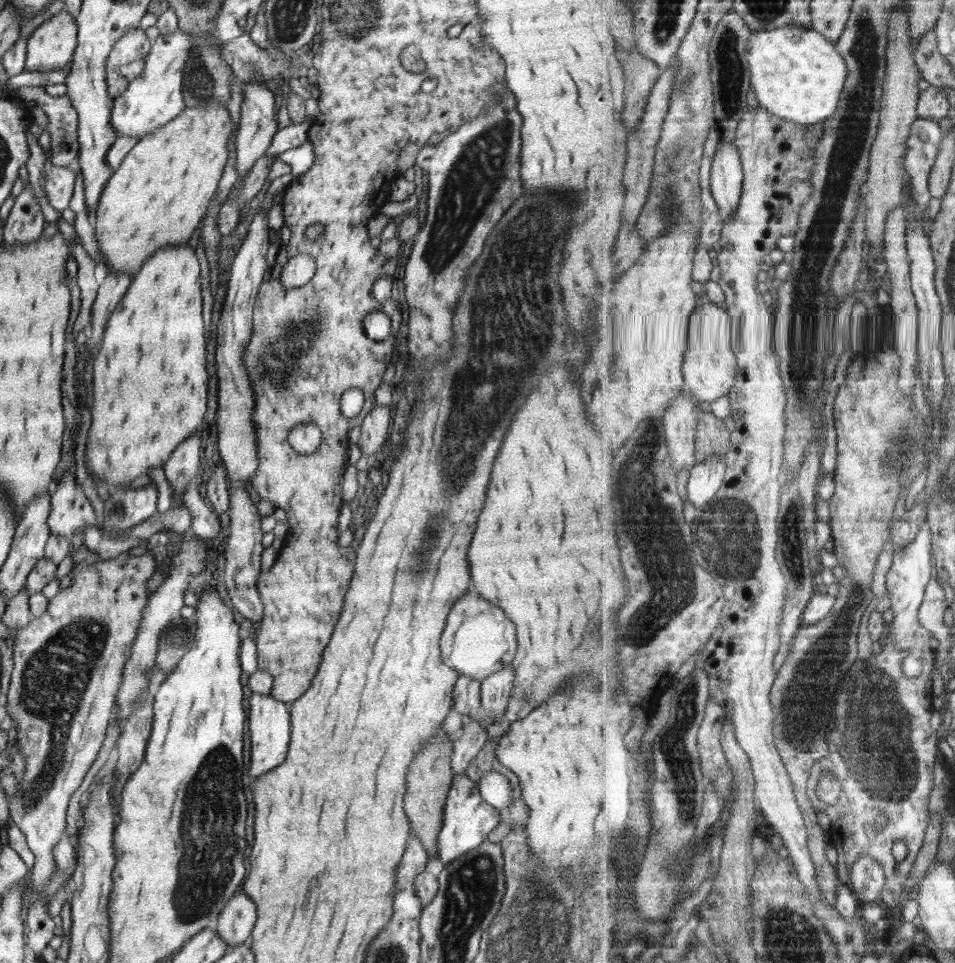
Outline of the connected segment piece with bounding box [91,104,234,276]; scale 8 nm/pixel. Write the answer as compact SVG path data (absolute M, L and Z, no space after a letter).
M210 104L208 108L184 108L178 116L175 116L169 123L158 127L156 131L152 131L150 134L143 136L134 146L133 149L126 154L124 160L120 163L120 166L112 173L112 176L108 179L106 186L103 188L98 208L93 218L91 219L94 227L94 232L100 246L100 250L106 260L108 260L108 266L110 266L110 272L116 270L116 272L128 272L132 276L138 274L140 266L142 266L142 260L148 260L148 256L152 256L159 248L166 245L181 245L194 241L196 234L195 230L198 228L198 224L201 224L209 201L215 196L218 188L218 182L224 174L224 168L226 168L226 162L228 162L228 140L234 134L234 122L230 117L230 112L227 106L222 104Z

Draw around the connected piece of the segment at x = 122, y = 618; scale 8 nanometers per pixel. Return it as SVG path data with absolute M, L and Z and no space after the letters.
M82 545L79 549L71 549L70 555L76 560L76 567L74 567L70 574L72 585L69 588L60 590L59 593L49 600L46 611L38 618L33 617L31 621L24 627L22 627L12 638L13 640L13 661L14 668L11 674L9 691L7 694L7 706L4 708L5 712L8 712L13 720L13 724L18 726L18 737L20 738L21 747L23 748L24 760L25 760L25 772L20 779L20 786L18 786L18 793L14 793L14 797L10 797L8 801L8 808L10 809L10 817L25 834L26 841L32 852L36 857L36 864L31 868L32 874L30 880L30 887L36 888L38 892L45 890L50 883L51 877L58 869L56 866L56 860L54 860L54 847L60 842L60 839L66 834L66 813L68 812L68 806L70 804L70 798L80 788L82 782L84 782L84 776L86 772L90 770L92 762L96 760L96 756L102 742L106 738L106 728L108 728L108 720L112 717L112 709L115 708L115 700L122 684L124 667L127 658L131 655L131 648L134 644L135 637L139 629L140 621L142 620L144 609L147 607L150 592L146 590L146 583L150 580L150 577L157 570L156 559L152 550L146 549L144 554L133 556L128 551L122 552L114 559L108 559L106 561L99 560L99 554L92 553L86 545Z

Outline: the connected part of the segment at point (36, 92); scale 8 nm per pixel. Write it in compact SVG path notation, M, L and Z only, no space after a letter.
M23 86L16 89L19 96L34 101L49 118L48 128L52 135L50 162L56 166L68 167L79 158L78 113L72 108L68 95L54 97L42 87Z

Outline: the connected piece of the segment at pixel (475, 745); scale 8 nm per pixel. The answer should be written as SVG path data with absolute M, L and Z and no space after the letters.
M467 718L462 725L462 736L453 740L451 754L451 769L454 777L466 775L465 772L482 750L487 740L487 729L478 719Z

